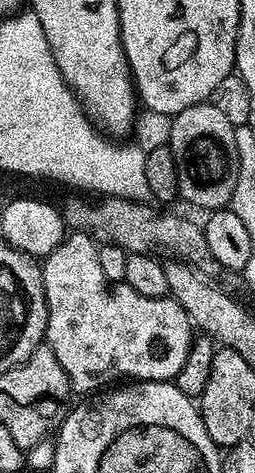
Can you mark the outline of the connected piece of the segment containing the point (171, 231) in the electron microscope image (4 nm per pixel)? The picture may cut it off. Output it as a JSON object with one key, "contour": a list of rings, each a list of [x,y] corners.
{"contour":[[[104,196],[96,201],[96,204],[90,204],[87,200],[79,200],[76,204],[69,205],[65,208],[66,219],[72,225],[75,223],[75,226],[86,230],[96,241],[121,246],[128,254],[168,252],[168,257],[190,264],[196,272],[208,278],[224,275],[225,269],[221,262],[217,262],[217,258],[213,258],[213,253],[209,251],[209,246],[205,242],[205,234],[198,223],[195,225],[183,216],[174,216],[171,210],[160,210],[150,203],[138,204],[135,200],[116,196]]]}

